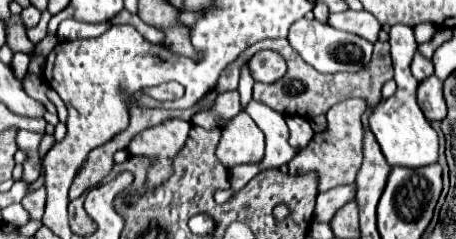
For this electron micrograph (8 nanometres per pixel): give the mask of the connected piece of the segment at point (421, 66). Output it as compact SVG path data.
M415 52L413 60L411 60L411 72L417 80L425 80L427 76L433 74L433 62L429 58L425 58L421 52Z

